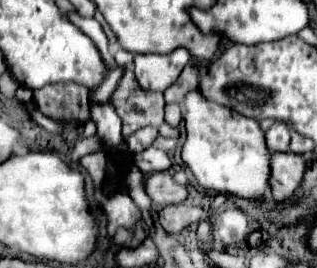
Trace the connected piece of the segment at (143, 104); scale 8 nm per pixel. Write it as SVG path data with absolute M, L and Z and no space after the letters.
M131 67L125 69L125 73L119 79L109 101L113 103L117 115L121 117L121 123L123 123L121 147L125 147L127 137L133 135L137 129L147 127L147 125L159 127L165 121L163 93L161 91L143 91L139 87Z

